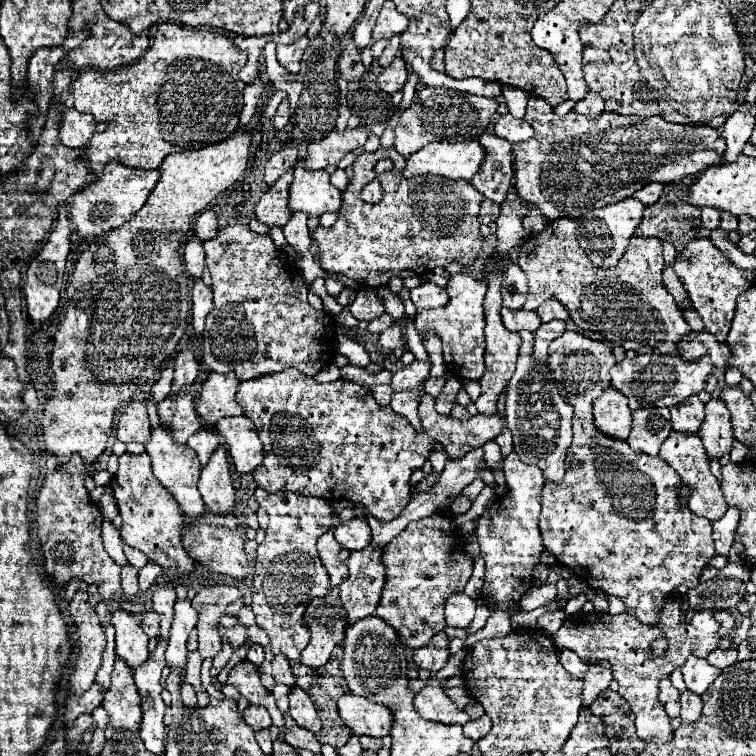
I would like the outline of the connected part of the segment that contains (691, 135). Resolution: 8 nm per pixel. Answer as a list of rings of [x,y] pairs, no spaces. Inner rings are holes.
[[[531,97],[527,103],[527,113],[523,117],[535,131],[533,139],[515,143],[515,187],[517,193],[527,199],[527,203],[541,209],[547,219],[571,217],[577,219],[591,209],[599,209],[619,199],[631,197],[635,191],[643,189],[651,181],[673,183],[689,175],[697,175],[711,165],[719,165],[725,153],[725,139],[721,133],[709,125],[677,125],[667,123],[663,117],[621,117],[609,111],[595,119],[587,119],[575,111],[565,117],[555,117],[553,109],[545,99]]]

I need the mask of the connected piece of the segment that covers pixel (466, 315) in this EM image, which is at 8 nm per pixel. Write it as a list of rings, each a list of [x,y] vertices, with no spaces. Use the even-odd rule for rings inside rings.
[[[457,273],[449,279],[447,293],[451,297],[449,307],[431,309],[431,311],[419,311],[415,319],[415,327],[419,333],[435,331],[443,341],[443,359],[445,365],[451,369],[451,375],[457,379],[481,379],[485,373],[485,315],[483,315],[483,299],[487,293],[487,285],[483,281],[477,281],[465,273]]]

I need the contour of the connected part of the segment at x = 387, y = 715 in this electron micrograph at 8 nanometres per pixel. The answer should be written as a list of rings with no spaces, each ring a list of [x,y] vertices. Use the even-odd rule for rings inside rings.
[[[345,693],[337,701],[339,717],[355,735],[371,735],[385,737],[391,731],[391,711],[387,707],[379,707],[369,699]]]

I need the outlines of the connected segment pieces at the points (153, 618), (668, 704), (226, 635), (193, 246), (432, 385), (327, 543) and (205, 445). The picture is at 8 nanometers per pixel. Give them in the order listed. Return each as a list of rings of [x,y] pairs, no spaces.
[[[153,611],[145,613],[143,621],[141,621],[141,627],[149,637],[157,637],[159,635],[159,615],[155,615]]]
[[[663,677],[659,683],[659,701],[671,719],[679,717],[679,691],[673,687],[669,677]]]
[[[223,615],[219,621],[219,635],[227,641],[233,649],[239,649],[247,643],[247,627],[239,621],[239,617]]]
[[[189,237],[185,245],[185,265],[193,277],[201,277],[203,267],[205,267],[205,251],[203,251],[203,241],[199,237]]]
[[[447,373],[447,375],[443,375],[443,377],[429,377],[429,381],[425,381],[425,383],[423,383],[425,393],[427,393],[427,395],[431,395],[431,397],[439,395],[439,391],[443,389],[443,385],[445,385],[445,381],[447,381],[447,379],[449,379],[449,373]]]
[[[327,531],[327,533],[317,541],[317,551],[319,551],[319,557],[321,557],[323,565],[325,565],[327,571],[329,571],[331,585],[339,585],[339,583],[347,577],[349,551],[335,541],[335,537],[333,537],[331,531]]]
[[[203,427],[201,431],[197,431],[195,435],[189,437],[187,445],[189,445],[191,449],[195,449],[195,453],[197,453],[199,459],[201,459],[201,465],[205,465],[205,463],[209,461],[211,453],[215,451],[215,447],[221,445],[221,441],[223,441],[223,439],[221,439],[219,433],[215,433],[215,431],[209,429],[209,427]]]

